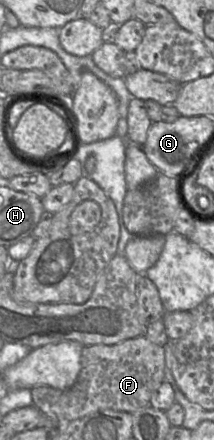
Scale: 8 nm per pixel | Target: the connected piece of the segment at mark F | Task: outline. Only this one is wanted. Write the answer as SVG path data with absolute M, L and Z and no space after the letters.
M145 335L113 345L84 346L80 373L73 386L65 390L49 386L34 387L31 389L33 405L43 415L56 415L61 424L98 410L134 413L150 405L153 391L165 381L164 367L164 347L152 343Z

